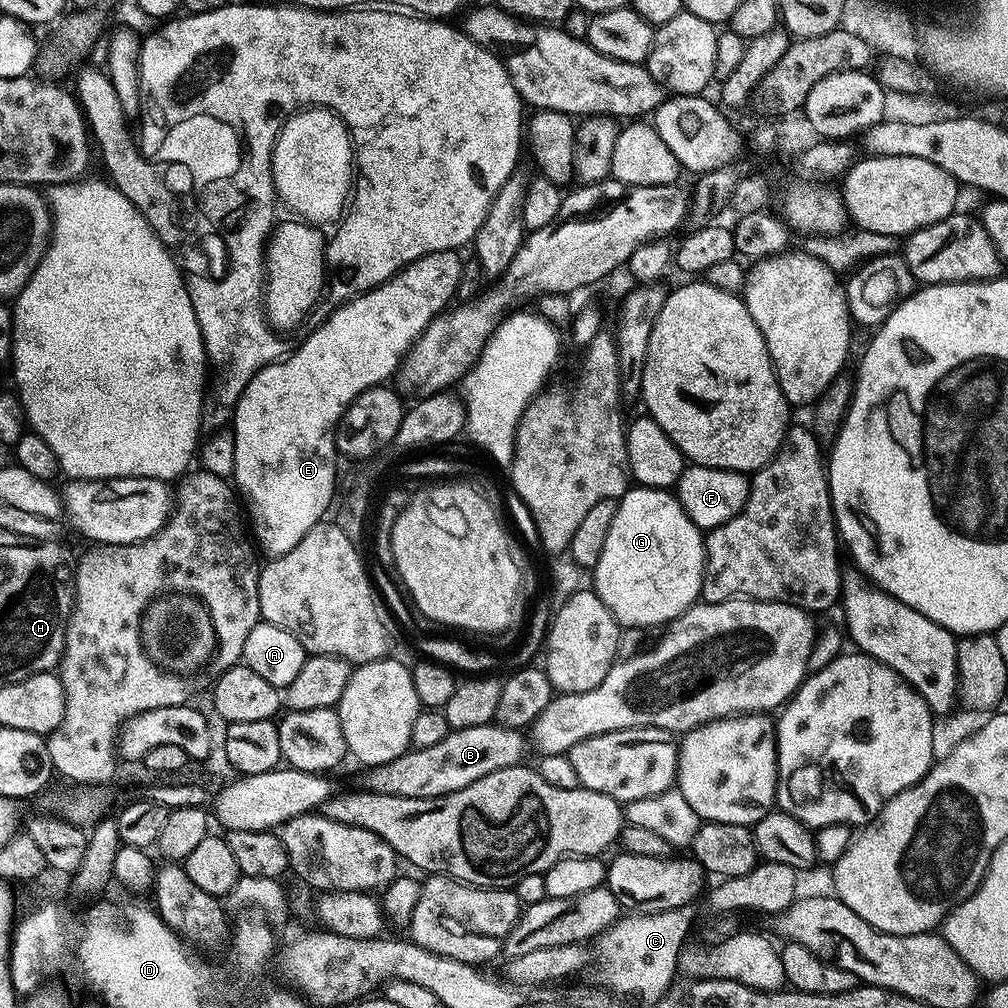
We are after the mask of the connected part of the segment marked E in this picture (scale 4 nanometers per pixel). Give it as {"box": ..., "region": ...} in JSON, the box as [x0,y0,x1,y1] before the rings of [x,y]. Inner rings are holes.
{"box":[234,250,464,557],"region":[[[456,250],[426,254],[422,258],[415,260],[414,263],[407,264],[406,267],[401,268],[386,283],[379,284],[377,288],[369,288],[351,297],[347,302],[341,303],[340,307],[331,309],[323,317],[325,320],[297,346],[296,352],[289,351],[287,355],[277,360],[276,363],[268,364],[261,372],[254,374],[254,378],[240,395],[240,400],[236,403],[234,409],[234,425],[236,424],[236,428],[234,427],[234,435],[236,437],[236,445],[234,446],[234,466],[236,467],[234,484],[238,489],[239,495],[243,499],[245,496],[252,503],[252,520],[256,523],[254,540],[258,545],[259,551],[263,555],[265,552],[265,557],[281,556],[290,550],[294,550],[294,546],[298,546],[298,542],[302,542],[302,538],[306,538],[308,531],[325,519],[324,510],[332,498],[332,491],[336,488],[336,460],[338,461],[338,453],[336,451],[336,438],[333,429],[339,425],[340,419],[344,416],[344,409],[348,405],[353,404],[367,388],[375,388],[391,381],[388,379],[395,372],[398,372],[398,369],[403,365],[404,357],[408,355],[408,351],[412,348],[414,341],[424,333],[426,326],[435,316],[439,316],[441,312],[445,311],[453,303],[456,287],[464,269],[460,255],[461,253]]]}

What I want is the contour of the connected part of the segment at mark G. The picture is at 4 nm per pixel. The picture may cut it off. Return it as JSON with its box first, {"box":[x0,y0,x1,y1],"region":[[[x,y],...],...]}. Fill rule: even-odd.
{"box":[598,486,705,629],"region":[[[643,486],[629,487],[616,505],[616,517],[614,522],[610,522],[608,541],[606,546],[602,546],[602,558],[598,565],[600,601],[614,613],[617,624],[625,629],[652,628],[655,624],[664,623],[667,625],[697,603],[700,587],[704,585],[705,559],[701,529],[688,517],[671,491]]]}

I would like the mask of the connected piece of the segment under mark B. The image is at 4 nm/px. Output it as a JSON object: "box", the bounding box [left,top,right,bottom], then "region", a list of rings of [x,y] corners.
{"box":[371,722,524,796],"region":[[[496,722],[449,731],[442,742],[427,750],[409,750],[390,762],[375,765],[371,769],[371,787],[391,796],[445,796],[478,782],[478,778],[486,778],[486,774],[494,774],[494,770],[517,767],[524,756],[523,735],[521,729],[504,728]]]}

